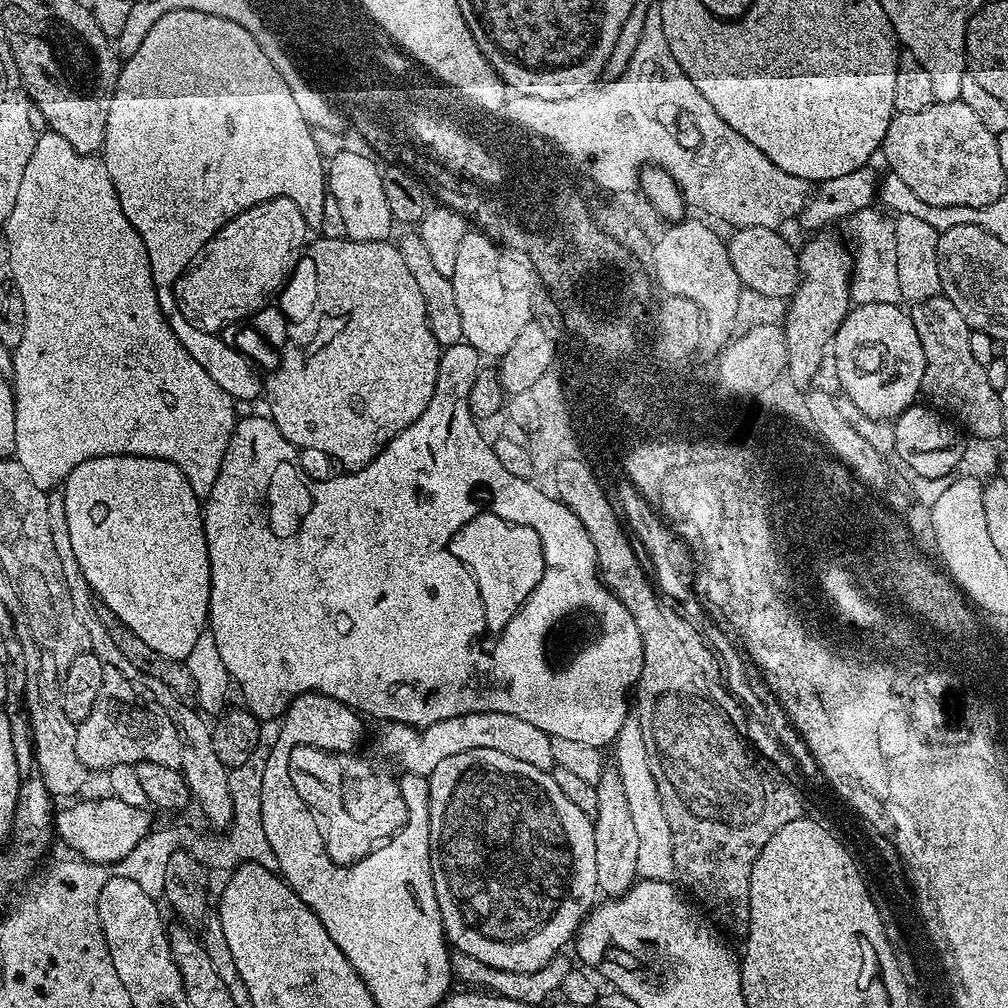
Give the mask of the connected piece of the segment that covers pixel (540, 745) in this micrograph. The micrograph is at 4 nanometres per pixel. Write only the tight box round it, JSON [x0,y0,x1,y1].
[380,712,554,776]

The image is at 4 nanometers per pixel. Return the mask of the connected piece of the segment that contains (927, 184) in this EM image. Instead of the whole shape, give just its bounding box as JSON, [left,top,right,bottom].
[882,100,1006,208]

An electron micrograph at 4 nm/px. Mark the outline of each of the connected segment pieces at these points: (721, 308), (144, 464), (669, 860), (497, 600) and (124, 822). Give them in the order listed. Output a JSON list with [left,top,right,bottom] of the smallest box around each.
[[656,223,742,353],[62,456,212,661],[610,718,677,881],[448,511,544,634],[54,794,153,866]]

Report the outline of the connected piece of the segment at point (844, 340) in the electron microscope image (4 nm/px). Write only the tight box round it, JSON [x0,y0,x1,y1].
[831,304,924,421]

